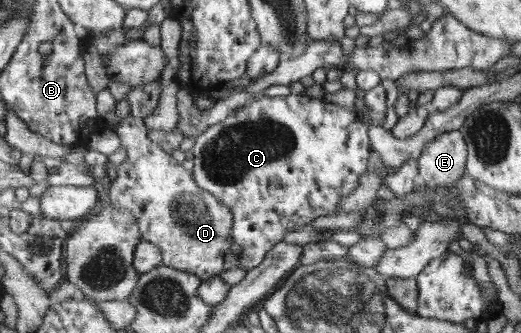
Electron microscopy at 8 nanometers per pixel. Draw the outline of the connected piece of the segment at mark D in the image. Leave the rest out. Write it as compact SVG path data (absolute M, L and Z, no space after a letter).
M129 114L121 124L117 124L110 134L120 141L125 149L127 158L117 167L116 179L109 189L110 200L113 204L123 205L133 211L139 219L139 229L145 241L152 242L161 248L163 263L183 272L195 273L202 280L217 277L225 270L239 267L239 257L233 252L233 224L235 215L231 209L219 201L215 193L199 187L195 181L194 172L187 170L181 162L174 160L157 142L147 138L148 128L143 117Z

